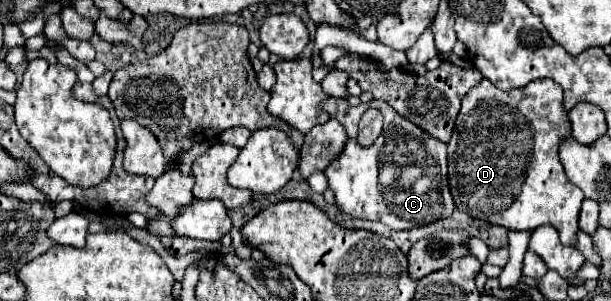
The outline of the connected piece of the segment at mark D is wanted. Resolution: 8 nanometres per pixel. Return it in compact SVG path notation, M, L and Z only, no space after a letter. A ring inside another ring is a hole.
M482 79L462 99L452 139L448 143L450 191L460 211L506 229L530 231L550 223L560 233L564 245L576 247L578 213L584 193L568 181L558 157L558 143L570 137L570 121L562 105L562 87L552 79L536 79L526 87L502 91Z

